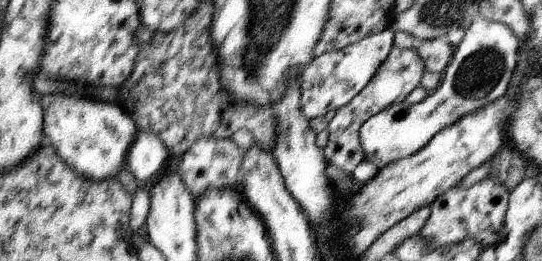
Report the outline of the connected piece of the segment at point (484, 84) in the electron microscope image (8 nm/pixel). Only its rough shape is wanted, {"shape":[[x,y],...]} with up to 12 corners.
{"shape":[[483,16],[464,31],[436,89],[367,119],[379,171],[500,99],[521,42]]}

